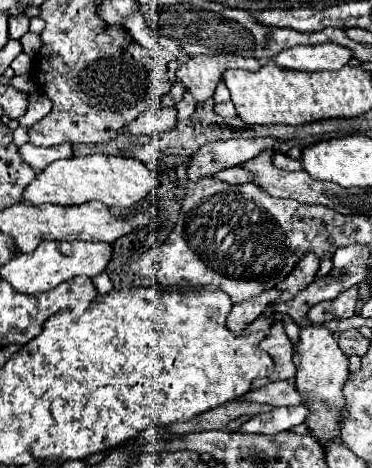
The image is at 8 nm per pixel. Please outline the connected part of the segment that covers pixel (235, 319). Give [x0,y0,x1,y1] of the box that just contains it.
[226,289,280,335]

